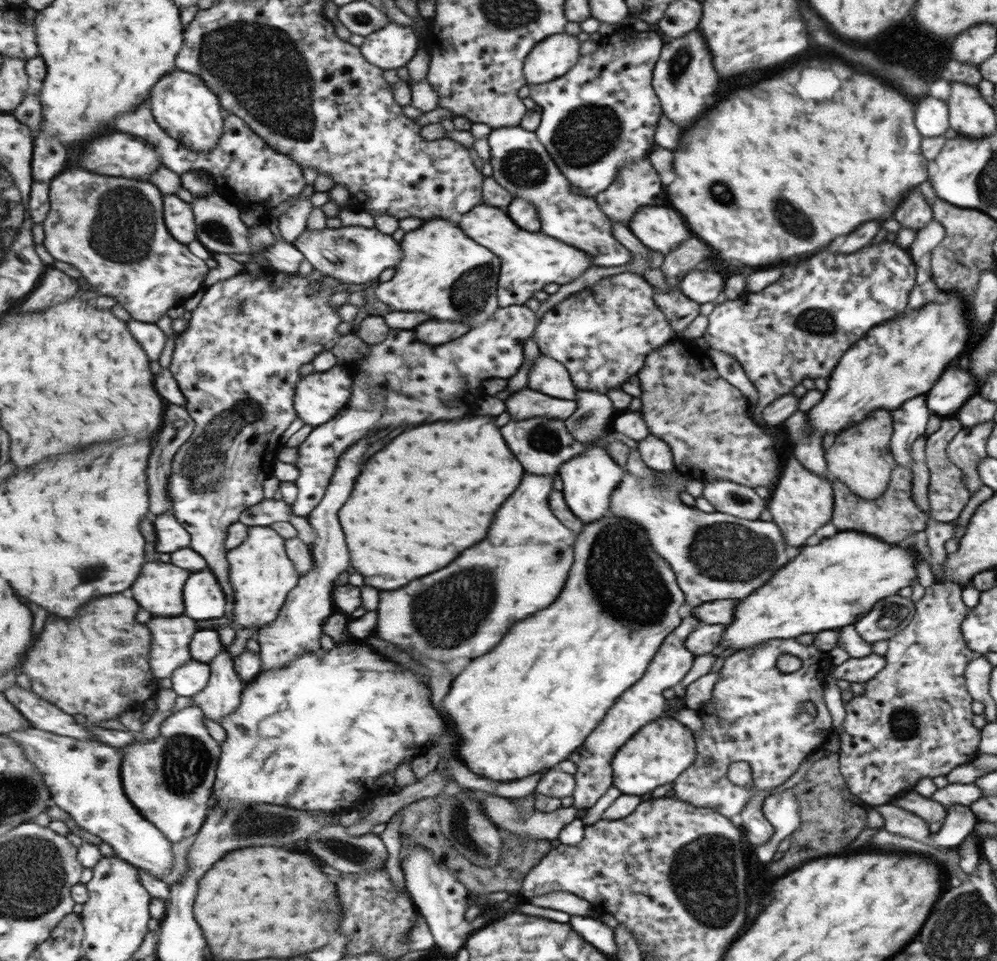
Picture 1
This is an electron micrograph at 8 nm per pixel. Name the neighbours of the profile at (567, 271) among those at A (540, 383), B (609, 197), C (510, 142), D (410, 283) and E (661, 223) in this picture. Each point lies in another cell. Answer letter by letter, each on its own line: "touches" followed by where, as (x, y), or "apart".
A: apart
B: apart
C: touches (570, 245)
D: touches (490, 250)
E: apart

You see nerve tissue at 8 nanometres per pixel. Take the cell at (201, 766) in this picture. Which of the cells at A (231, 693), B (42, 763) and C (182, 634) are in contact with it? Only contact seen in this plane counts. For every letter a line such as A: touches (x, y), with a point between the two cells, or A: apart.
A: touches (200, 708)
B: touches (137, 807)
C: apart

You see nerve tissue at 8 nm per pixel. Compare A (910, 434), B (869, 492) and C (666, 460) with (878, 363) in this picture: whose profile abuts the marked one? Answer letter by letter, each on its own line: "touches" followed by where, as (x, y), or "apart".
A: touches (906, 400)
B: touches (863, 419)
C: apart

